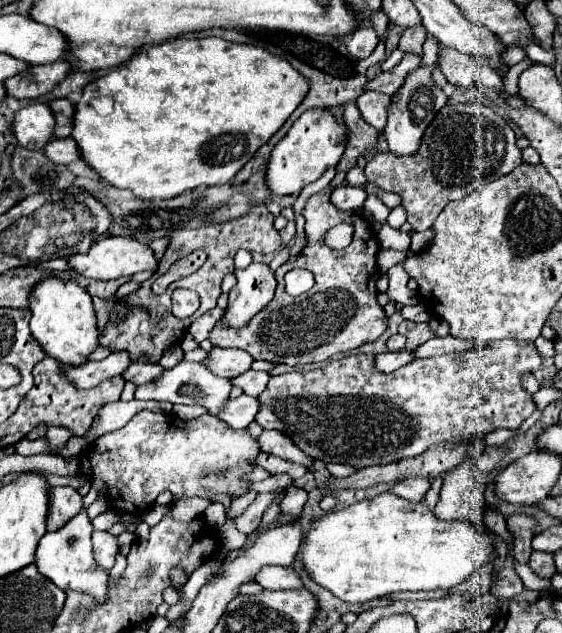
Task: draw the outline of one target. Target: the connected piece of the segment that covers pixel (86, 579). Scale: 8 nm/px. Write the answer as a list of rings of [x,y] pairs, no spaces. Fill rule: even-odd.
[[[92,479],[91,488],[83,498],[82,511],[78,515],[74,515],[62,529],[54,531],[54,533],[46,533],[40,543],[38,543],[38,551],[36,551],[36,567],[38,571],[50,579],[54,585],[58,585],[60,589],[72,589],[72,591],[80,591],[80,593],[90,593],[96,601],[104,601],[106,599],[106,579],[108,573],[104,569],[98,569],[98,565],[94,563],[92,557],[92,541],[90,535],[94,531],[90,517],[86,515],[87,507],[94,501],[106,498],[106,486],[99,479]]]

